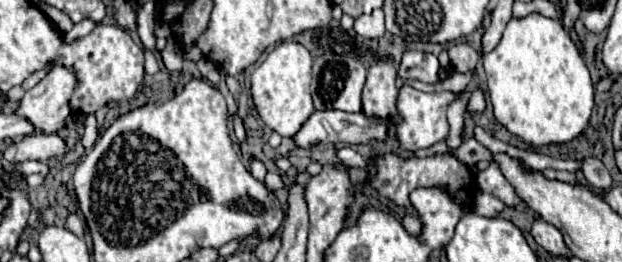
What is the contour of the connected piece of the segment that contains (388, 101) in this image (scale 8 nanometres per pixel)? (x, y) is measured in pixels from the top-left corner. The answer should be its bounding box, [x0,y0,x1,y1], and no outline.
[362,58,398,118]

